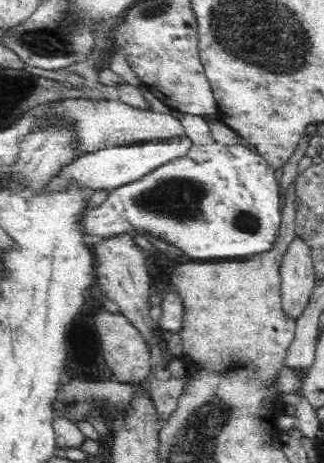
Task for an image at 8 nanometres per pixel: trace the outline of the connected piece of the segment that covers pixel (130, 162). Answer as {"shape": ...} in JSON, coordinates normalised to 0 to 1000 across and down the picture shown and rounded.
{"shape":[[[540,292],[540,296],[491,305],[318,322],[299,330],[281,330],[281,335],[262,337],[244,348],[231,348],[225,356],[213,356],[213,363],[204,363],[194,378],[173,391],[164,391],[160,400],[164,406],[191,406],[191,395],[225,380],[284,413],[293,408],[349,410],[370,400],[417,391],[426,382],[448,378],[448,374],[488,356],[531,346],[537,339],[552,339],[583,322],[583,313],[590,313],[590,305],[577,294]]]}

